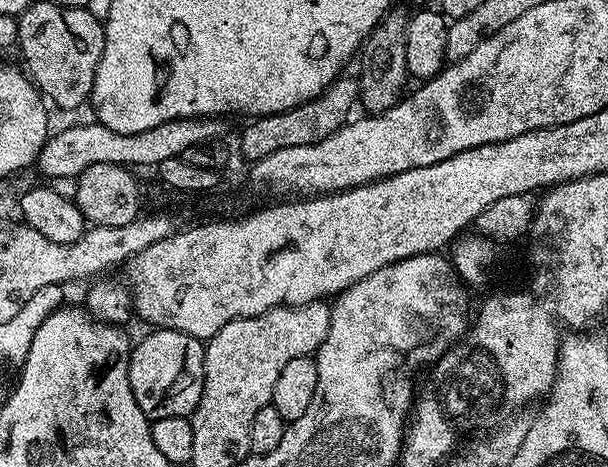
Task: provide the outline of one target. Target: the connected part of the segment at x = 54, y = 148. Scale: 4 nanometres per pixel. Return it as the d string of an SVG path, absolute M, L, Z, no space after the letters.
M185 117L165 121L161 125L153 125L153 129L145 129L141 133L117 133L104 127L98 121L83 123L80 127L67 127L48 138L47 144L41 149L37 160L37 168L48 180L57 177L78 177L89 165L112 163L118 167L140 169L139 167L158 168L161 161L178 159L189 149L189 145L210 143L224 133L224 120L219 117Z

